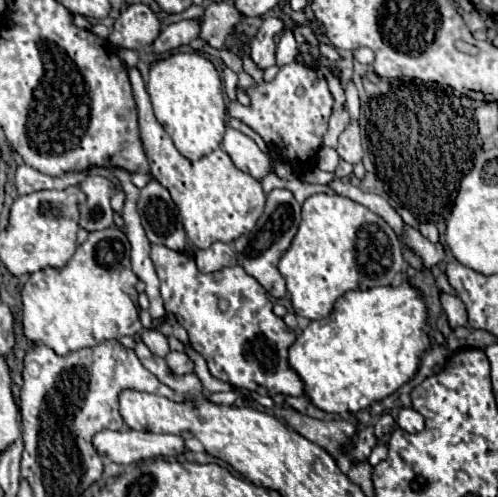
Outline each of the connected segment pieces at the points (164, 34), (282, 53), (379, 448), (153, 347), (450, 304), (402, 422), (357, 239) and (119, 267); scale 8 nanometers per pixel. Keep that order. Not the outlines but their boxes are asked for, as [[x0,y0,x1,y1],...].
[[152,19,200,55],[276,31,300,65],[368,441,388,467],[140,329,170,357],[440,295,468,329],[398,409,424,433],[278,193,404,321],[22,229,142,355]]

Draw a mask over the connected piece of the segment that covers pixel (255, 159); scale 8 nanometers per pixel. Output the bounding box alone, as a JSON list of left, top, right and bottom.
[222,127,270,179]

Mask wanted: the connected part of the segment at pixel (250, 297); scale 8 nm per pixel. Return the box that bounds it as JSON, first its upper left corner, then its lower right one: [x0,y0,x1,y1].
[150,245,304,395]

